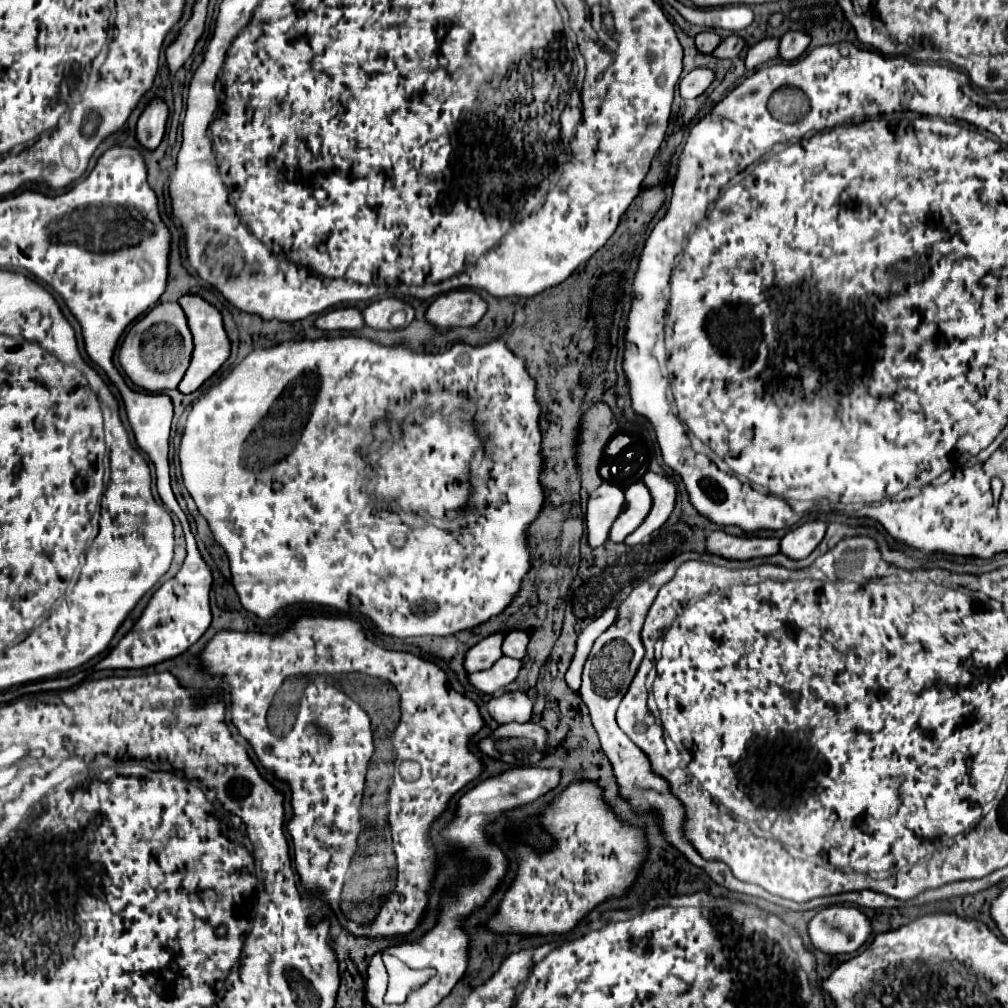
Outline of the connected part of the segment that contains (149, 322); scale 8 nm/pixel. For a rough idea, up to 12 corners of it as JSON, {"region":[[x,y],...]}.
{"region":[[159,302],[125,334],[119,364],[151,392],[177,388],[191,332]]}

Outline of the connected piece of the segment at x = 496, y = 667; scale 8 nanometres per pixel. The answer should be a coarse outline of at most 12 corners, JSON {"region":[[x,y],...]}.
{"region":[[501,656],[491,668],[469,674],[469,682],[487,694],[511,684],[521,668]]}

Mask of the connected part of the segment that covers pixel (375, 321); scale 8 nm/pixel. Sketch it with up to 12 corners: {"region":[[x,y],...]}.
{"region":[[397,298],[371,302],[363,310],[365,326],[389,330],[389,316],[405,310],[409,322],[413,308]]}

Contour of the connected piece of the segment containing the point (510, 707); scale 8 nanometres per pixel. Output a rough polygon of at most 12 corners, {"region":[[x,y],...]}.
{"region":[[499,692],[487,702],[497,724],[529,722],[525,692]]}

